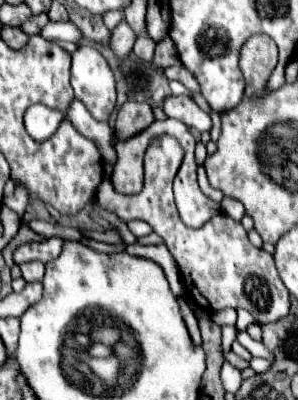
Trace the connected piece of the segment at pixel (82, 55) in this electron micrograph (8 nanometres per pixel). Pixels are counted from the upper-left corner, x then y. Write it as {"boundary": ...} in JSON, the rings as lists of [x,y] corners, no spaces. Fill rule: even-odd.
{"boundary":[[[79,46],[73,52],[71,86],[75,98],[81,98],[95,120],[107,120],[115,102],[115,78],[103,58],[93,46]]]}

